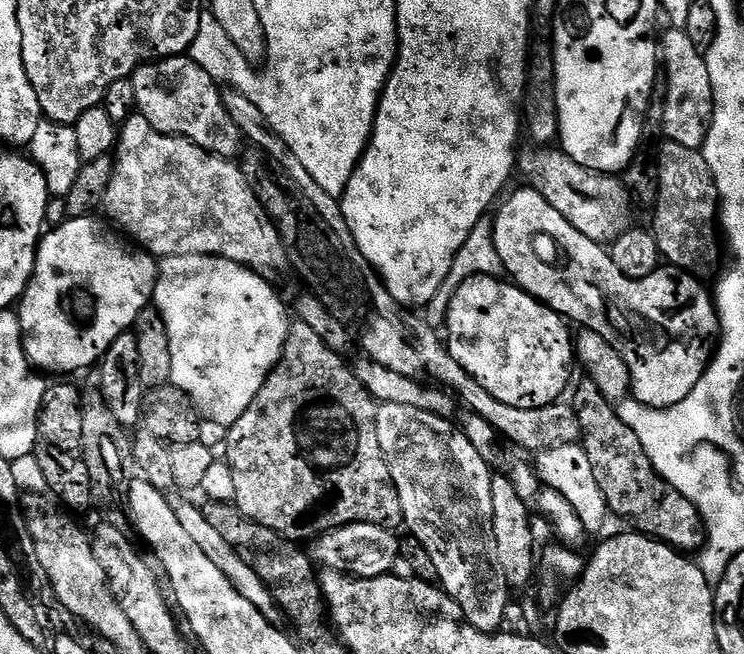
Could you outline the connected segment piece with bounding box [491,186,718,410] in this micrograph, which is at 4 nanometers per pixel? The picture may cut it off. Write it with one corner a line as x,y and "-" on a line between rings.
527,186
510,192
499,201
500,209
498,204
495,209
496,220
491,221
491,226
498,258
502,260
511,283
529,292
535,300
564,317
565,321
594,330
594,334
602,334
602,338
616,348
622,356
622,362
628,367
632,383
631,399
645,404
649,410
669,408
685,400
699,382
714,352
718,317
713,293
709,289
707,292
697,277
671,266
657,267
646,278
631,280
622,274
622,270
618,270
618,266
614,266
605,245
574,230
574,226
570,226
570,222
566,222
566,218
562,218
562,214
558,214
558,210
554,210
546,198
542,198
542,194

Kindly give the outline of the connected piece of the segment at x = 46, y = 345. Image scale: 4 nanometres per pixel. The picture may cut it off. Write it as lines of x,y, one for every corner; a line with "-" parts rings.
95,215
68,218
45,231
36,249
32,279
18,301
18,319
24,354
29,365
41,373
80,372
91,364
93,367
104,357
106,350
110,350
110,342
114,342
118,334
129,331
138,314
153,303
158,275
157,257
135,247
127,248
123,244
125,241
103,219
96,219

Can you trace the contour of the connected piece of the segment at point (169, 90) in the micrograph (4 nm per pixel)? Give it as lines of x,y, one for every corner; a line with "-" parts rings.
187,55
165,56
153,61
153,64
141,63
130,77
134,86
136,112
144,116
154,130
168,136
181,136
215,156
239,157
242,152
241,131
224,105
217,81

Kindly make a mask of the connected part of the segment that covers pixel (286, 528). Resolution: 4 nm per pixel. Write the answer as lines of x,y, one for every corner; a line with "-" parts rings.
299,318
293,319
288,325
286,342
279,362
272,367
272,372
266,378
262,390
258,390
254,402
250,402
246,414
242,414
242,418
238,418
238,422
234,422
227,429
228,456
226,456
226,462
234,474
236,509
242,514
246,514
246,518
250,518
262,526
270,526
270,530
282,534
287,540
305,542
304,540
309,539
308,541
311,541
324,532
341,528
347,524
396,526
396,523
399,525
404,518
402,502
398,498
398,490
392,481
390,466
382,454
382,446
378,446
377,401
373,400
372,395
364,389
362,382
358,382
355,371
344,359
345,357
341,353
330,350
330,346
326,346
326,342
322,342
322,338
318,338
318,334
314,334
314,330
310,330
310,326
306,326
306,322
302,322

